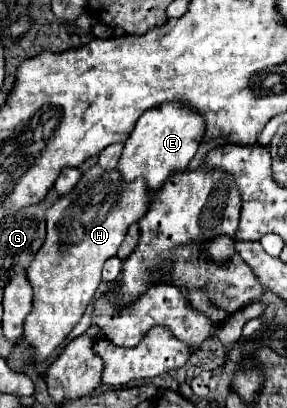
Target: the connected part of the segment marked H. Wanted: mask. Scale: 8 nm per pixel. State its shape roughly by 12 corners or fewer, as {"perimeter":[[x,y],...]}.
{"perimeter":[[92,166],[46,212],[24,340],[44,364],[80,322],[142,178]]}

